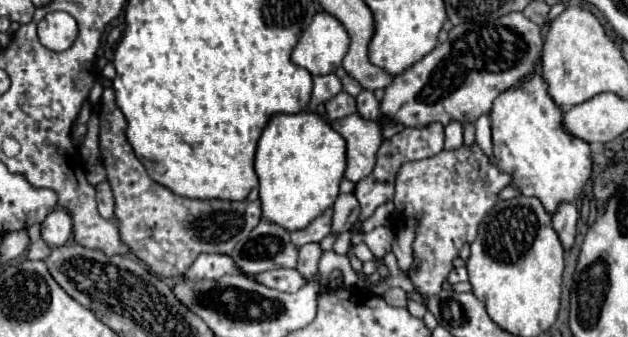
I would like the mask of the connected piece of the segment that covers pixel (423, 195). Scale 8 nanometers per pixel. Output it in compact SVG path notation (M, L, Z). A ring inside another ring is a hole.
M464 144L456 150L442 150L436 156L402 164L396 174L394 220L416 220L416 240L412 244L414 262L408 276L424 298L442 290L444 280L454 268L452 260L464 244L476 238L478 224L508 184L512 184L512 176L498 170L476 144Z

